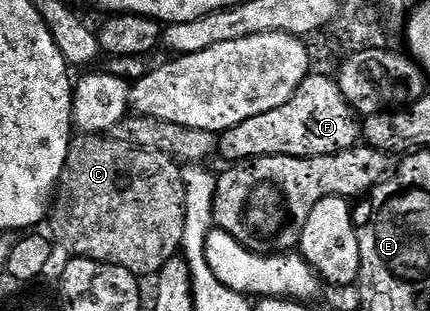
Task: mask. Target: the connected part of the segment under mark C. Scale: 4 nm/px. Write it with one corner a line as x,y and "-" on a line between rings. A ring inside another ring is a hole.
77,135
69,143
69,154
67,163
61,172
61,183
57,186
55,200
51,206
51,216
47,225
53,228
51,237
58,246
61,245
73,257
86,257
92,261
102,261
108,265
118,265
127,271
137,274
138,278
145,279
145,276
156,275
165,264
174,260
181,249
181,240
184,233
185,217
185,186
180,178
181,165
174,161
168,153
140,149
127,141
118,141
109,135

